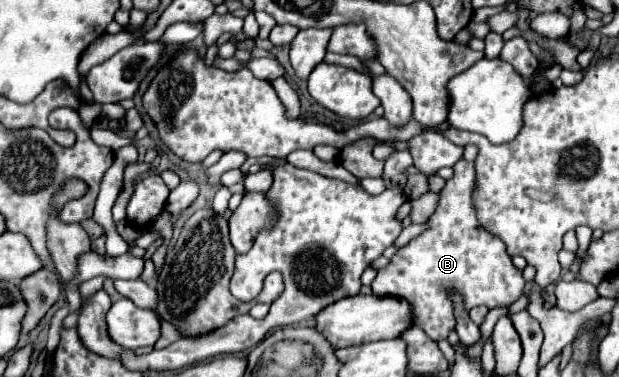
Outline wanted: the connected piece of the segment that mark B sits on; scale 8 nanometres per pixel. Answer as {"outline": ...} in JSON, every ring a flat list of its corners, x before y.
{"outline":[[460,160,454,166,454,176,446,180,446,186,440,192,438,208,428,222,430,230,400,248,390,264,378,270,378,276,372,282,372,292,376,296,406,298,412,304,414,324,420,326,434,342,444,340,456,326,450,302,452,290,464,296,468,310,474,306,496,308,516,302,526,284,522,270,512,264,506,244,478,224,476,208,472,204,474,180,474,164]]}

